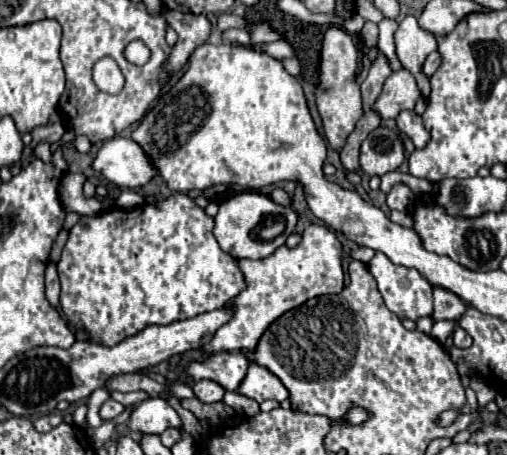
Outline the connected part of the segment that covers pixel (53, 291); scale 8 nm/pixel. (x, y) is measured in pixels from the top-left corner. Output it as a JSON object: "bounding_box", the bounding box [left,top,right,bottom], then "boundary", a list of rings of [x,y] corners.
{"bounding_box":[45,262,60,307],"boundary":[[[49,262],[45,270],[45,294],[52,307],[59,307],[60,281],[57,273],[56,263]]]}

